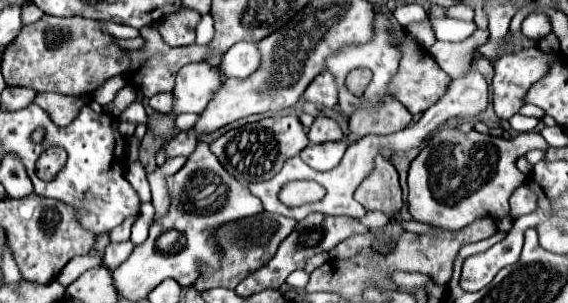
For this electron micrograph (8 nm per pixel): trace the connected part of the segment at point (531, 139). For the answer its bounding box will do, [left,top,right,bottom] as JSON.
[409,127,549,229]

